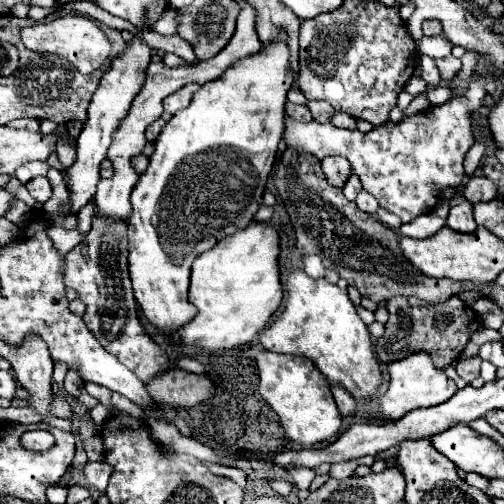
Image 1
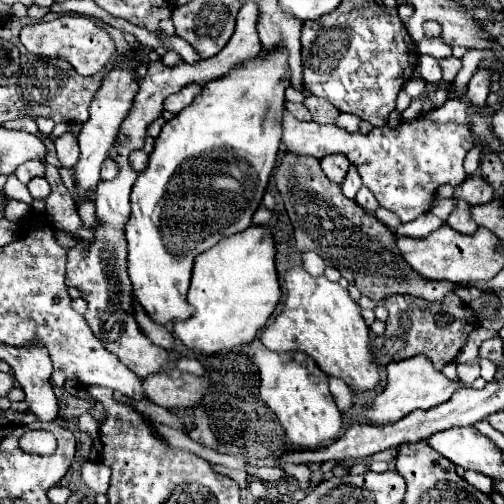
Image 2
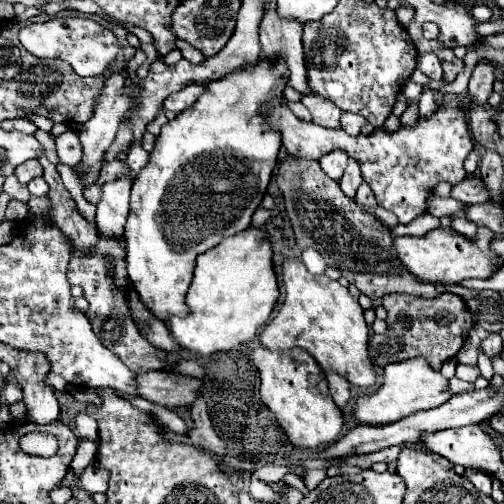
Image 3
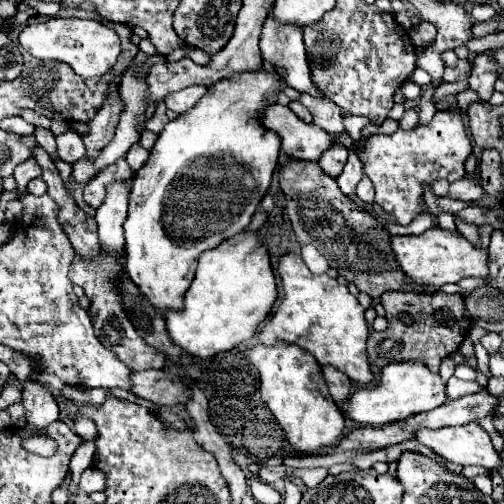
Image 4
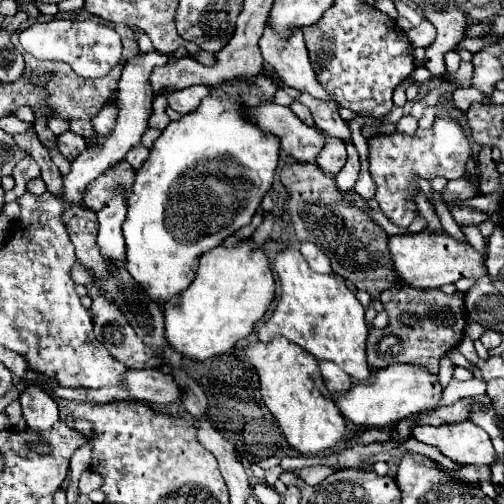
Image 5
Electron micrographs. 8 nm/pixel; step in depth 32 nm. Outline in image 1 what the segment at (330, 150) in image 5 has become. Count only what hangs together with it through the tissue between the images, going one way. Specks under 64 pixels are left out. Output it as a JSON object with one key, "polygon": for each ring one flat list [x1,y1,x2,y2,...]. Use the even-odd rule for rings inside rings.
{"polygon":[[340,156,322,160,322,170,326,174,328,184,332,184,336,188,342,188,350,176,350,164,348,164,348,160,344,160]]}

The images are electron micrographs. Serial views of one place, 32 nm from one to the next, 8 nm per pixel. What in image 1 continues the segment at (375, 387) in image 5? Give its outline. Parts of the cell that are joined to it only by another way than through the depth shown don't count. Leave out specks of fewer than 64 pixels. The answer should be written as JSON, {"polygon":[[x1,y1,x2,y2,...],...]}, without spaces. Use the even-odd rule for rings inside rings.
{"polygon":[[416,352,412,356,396,360,388,366,388,372,390,372,390,388,380,398,380,408,382,408,380,416,388,420,398,420,400,416,408,414,414,408,428,408,428,406,442,404,450,400,458,390,454,380,450,380,442,370,434,368,428,352]]}

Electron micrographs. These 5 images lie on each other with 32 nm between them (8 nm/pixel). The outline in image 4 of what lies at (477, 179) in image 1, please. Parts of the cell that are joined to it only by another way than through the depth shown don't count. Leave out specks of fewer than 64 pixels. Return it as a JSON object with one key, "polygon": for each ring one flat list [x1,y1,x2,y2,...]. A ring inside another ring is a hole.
{"polygon":[[466,176,466,178,450,184,450,198,462,200,462,202,478,202,478,200,486,198,486,192,482,190,482,184,476,178]]}

